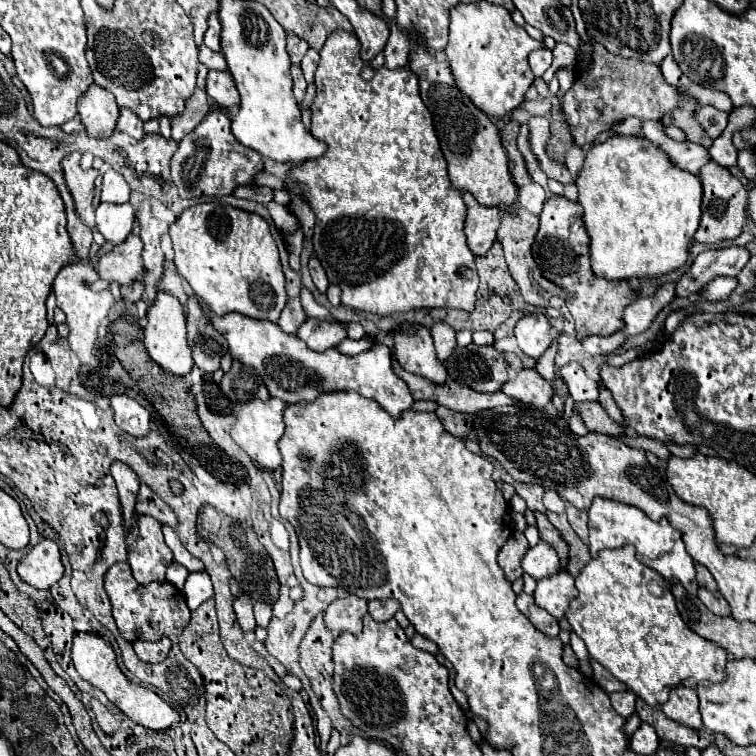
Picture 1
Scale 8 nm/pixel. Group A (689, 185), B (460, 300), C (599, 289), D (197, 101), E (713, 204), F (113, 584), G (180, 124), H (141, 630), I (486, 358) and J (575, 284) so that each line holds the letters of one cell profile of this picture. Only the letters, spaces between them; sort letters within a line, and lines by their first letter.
A
B
C J
D G
E
F H
I

